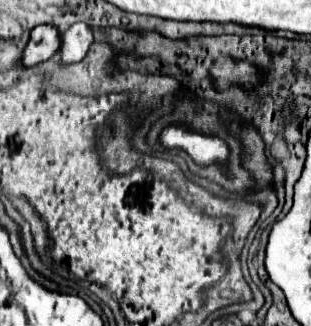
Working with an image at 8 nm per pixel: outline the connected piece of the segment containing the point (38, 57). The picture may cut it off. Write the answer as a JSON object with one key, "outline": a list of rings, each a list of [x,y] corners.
{"outline":[[[37,26],[31,32],[29,44],[23,50],[21,64],[35,66],[49,60],[59,48],[59,30],[55,26]]]}

